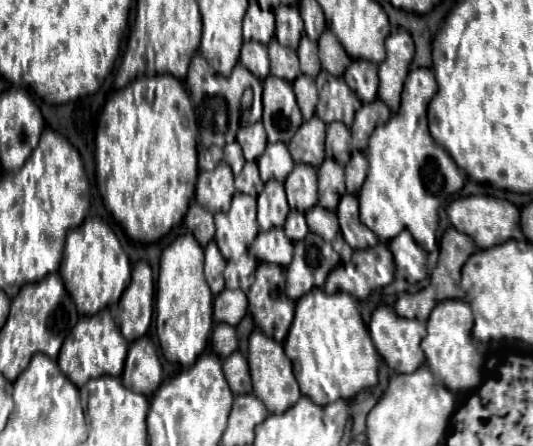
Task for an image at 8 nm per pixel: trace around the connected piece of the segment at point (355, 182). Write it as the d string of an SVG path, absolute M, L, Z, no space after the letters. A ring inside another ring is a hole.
M353 152L351 162L345 166L345 182L347 182L347 192L357 194L363 186L363 180L367 176L367 158L363 152Z

